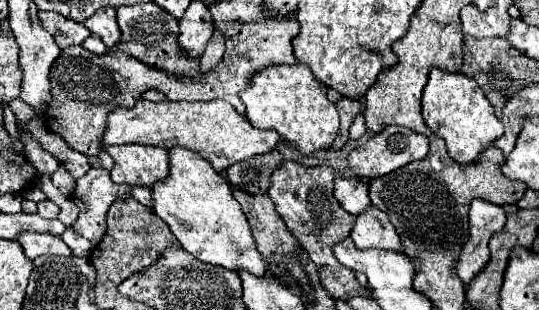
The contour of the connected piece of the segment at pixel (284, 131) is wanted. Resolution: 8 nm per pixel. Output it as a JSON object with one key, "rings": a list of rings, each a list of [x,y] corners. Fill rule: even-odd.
{"rings":[[[278,64],[258,70],[248,88],[240,92],[246,106],[246,118],[254,128],[272,128],[284,140],[298,146],[302,154],[328,150],[338,134],[338,112],[326,96],[328,88],[314,78],[304,64]]]}

